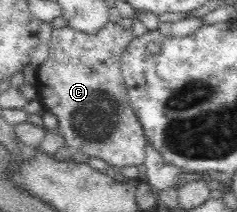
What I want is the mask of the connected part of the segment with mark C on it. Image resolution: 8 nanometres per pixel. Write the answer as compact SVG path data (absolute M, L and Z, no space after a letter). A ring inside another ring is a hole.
M108 21L108 23L95 34L85 34L74 28L52 27L50 47L47 59L36 68L36 80L41 84L37 86L39 100L44 110L54 114L59 121L55 129L57 135L63 137L66 147L72 153L79 152L89 158L101 159L115 167L118 171L121 168L134 166L139 167L145 162L146 137L142 125L132 107L128 88L122 75L121 57L125 49L136 36L132 29L126 29L120 23Z

